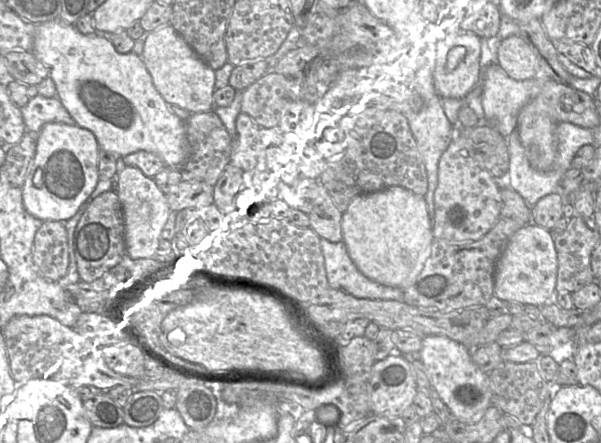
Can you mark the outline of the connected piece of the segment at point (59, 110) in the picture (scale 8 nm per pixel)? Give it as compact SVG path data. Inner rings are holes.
M38 94L29 99L21 112L28 133L39 133L49 122L75 124L58 97L47 98Z

